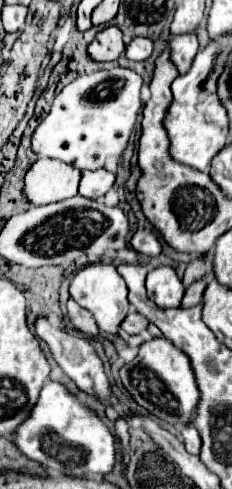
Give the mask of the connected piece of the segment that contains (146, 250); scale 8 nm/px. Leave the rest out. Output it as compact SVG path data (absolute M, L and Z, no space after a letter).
M143 228L143 230L137 230L131 238L131 246L139 252L139 254L145 254L145 256L159 256L161 252L161 244L159 244L159 238L153 234L153 230L149 228Z

